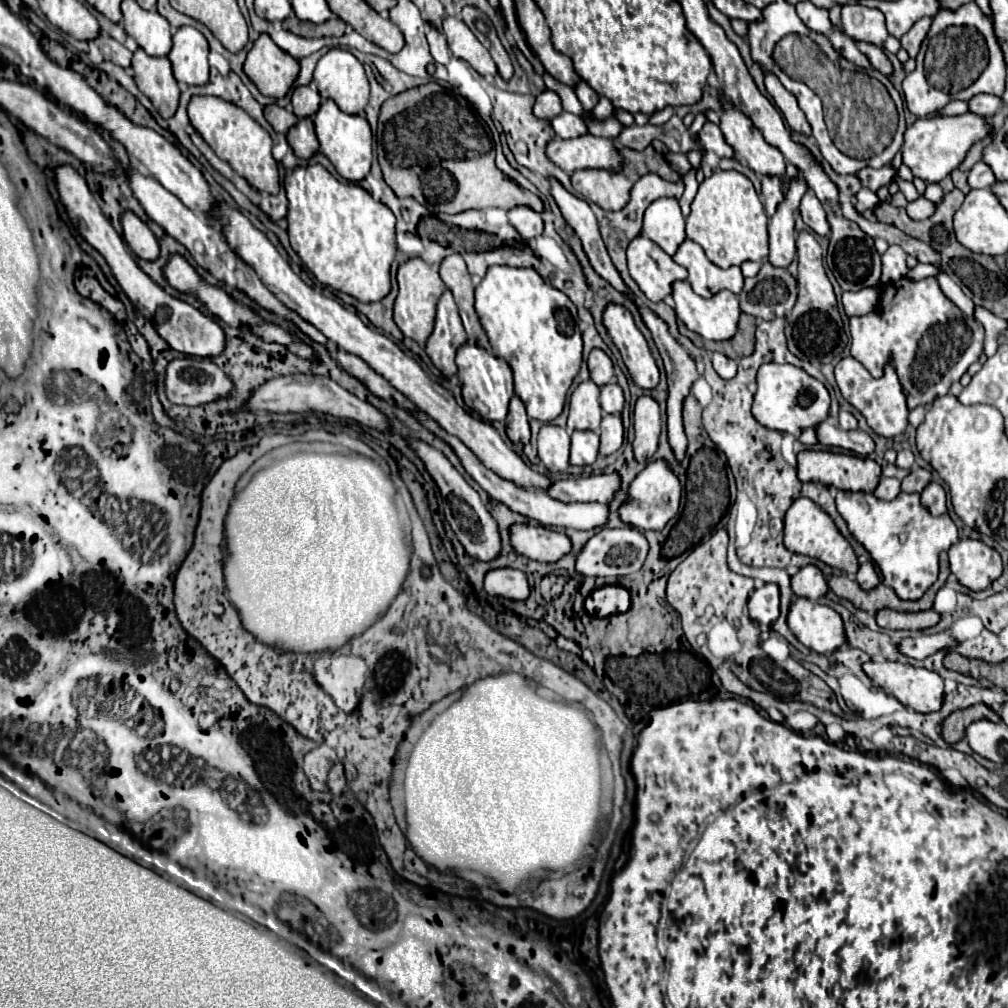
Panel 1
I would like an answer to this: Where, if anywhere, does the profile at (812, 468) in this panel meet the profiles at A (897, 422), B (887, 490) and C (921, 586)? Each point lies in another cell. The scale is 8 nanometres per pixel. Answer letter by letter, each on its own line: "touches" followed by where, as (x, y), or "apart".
A: apart
B: touches (877, 484)
C: touches (852, 491)

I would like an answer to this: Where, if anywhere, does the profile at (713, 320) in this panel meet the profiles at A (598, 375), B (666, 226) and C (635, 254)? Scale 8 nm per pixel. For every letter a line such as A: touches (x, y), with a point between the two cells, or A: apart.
A: apart
B: apart
C: touches (672, 283)

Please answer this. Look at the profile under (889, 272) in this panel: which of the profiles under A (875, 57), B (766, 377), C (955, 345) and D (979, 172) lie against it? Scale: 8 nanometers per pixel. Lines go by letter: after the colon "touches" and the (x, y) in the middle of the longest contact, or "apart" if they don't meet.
A: apart
B: apart
C: touches (898, 281)
D: apart

